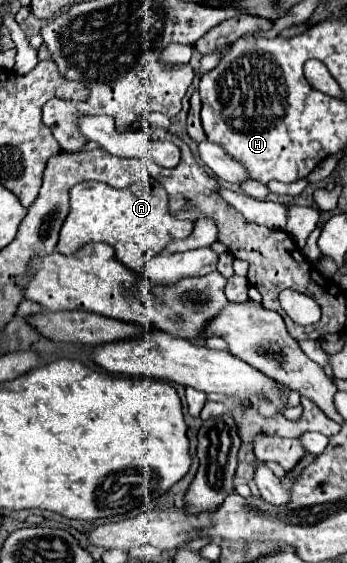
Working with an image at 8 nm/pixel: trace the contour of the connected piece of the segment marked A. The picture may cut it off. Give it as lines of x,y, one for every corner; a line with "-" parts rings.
81,182
77,186
71,188
71,212
61,228
59,234
59,244
57,244
57,252
61,254
75,254
79,248
83,248
89,242
107,242
115,248
117,252
117,260
121,264
125,264
129,270
143,274
147,262
157,256
159,252
165,250
165,246
175,240
175,238
189,238
191,230
193,230
193,220
179,220
169,212
169,194
167,190
159,184
159,182
151,182
151,184
135,184
123,190
111,188
107,184
101,182

